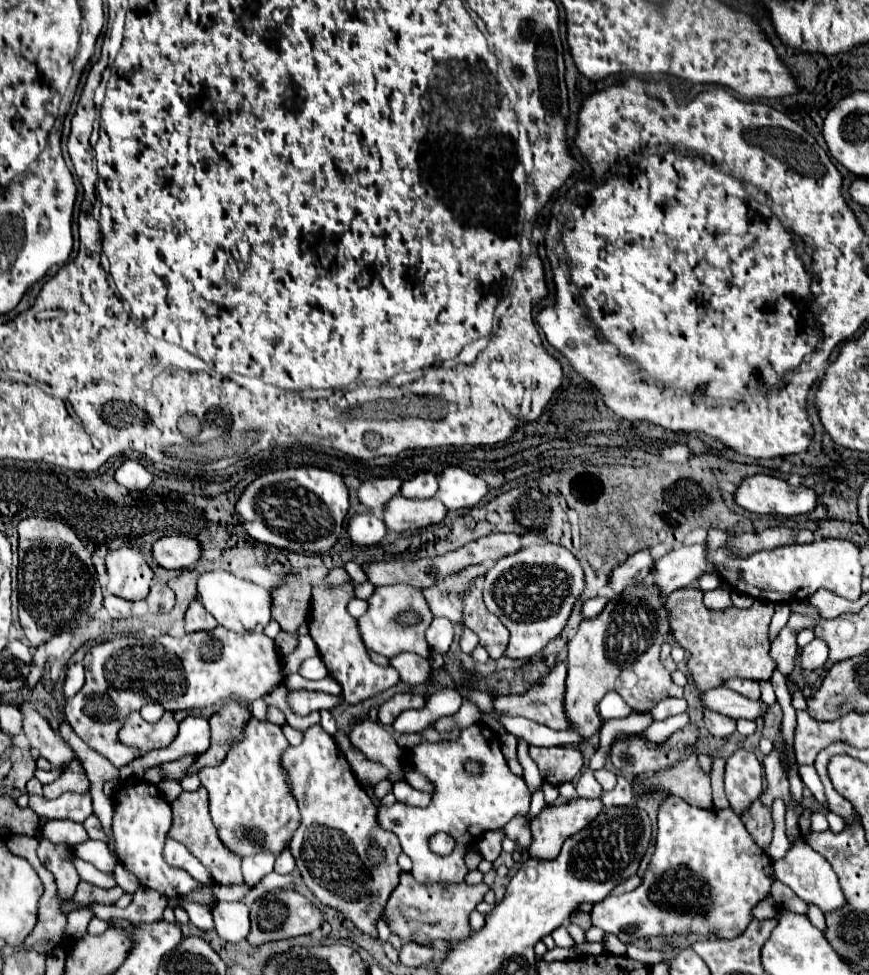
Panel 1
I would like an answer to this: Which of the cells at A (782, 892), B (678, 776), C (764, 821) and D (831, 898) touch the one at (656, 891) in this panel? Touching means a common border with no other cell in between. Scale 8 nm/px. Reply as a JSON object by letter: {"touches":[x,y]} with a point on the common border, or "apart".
{"A":{"touches":[771,887]},"B":{"touches":[688,802]},"C":{"touches":[751,835]},"D":{"touches":[773,870]}}

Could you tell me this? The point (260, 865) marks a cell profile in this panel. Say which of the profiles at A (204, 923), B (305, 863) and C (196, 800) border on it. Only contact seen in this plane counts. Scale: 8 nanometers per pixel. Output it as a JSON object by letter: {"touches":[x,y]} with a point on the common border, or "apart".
{"A":"apart","B":"apart","C":{"touches":[241,871]}}

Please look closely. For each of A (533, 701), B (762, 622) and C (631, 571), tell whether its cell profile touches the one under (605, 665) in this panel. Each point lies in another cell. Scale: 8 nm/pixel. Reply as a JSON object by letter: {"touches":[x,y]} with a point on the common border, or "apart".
{"A":{"touches":[564,697]},"B":{"touches":[667,617]},"C":{"touches":[631,586]}}

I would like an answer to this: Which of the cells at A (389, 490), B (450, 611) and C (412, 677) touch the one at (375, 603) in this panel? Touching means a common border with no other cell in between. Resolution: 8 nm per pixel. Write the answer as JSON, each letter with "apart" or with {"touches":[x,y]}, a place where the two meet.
{"A":"apart","B":{"touches":[427,603]},"C":{"touches":[410,652]}}

